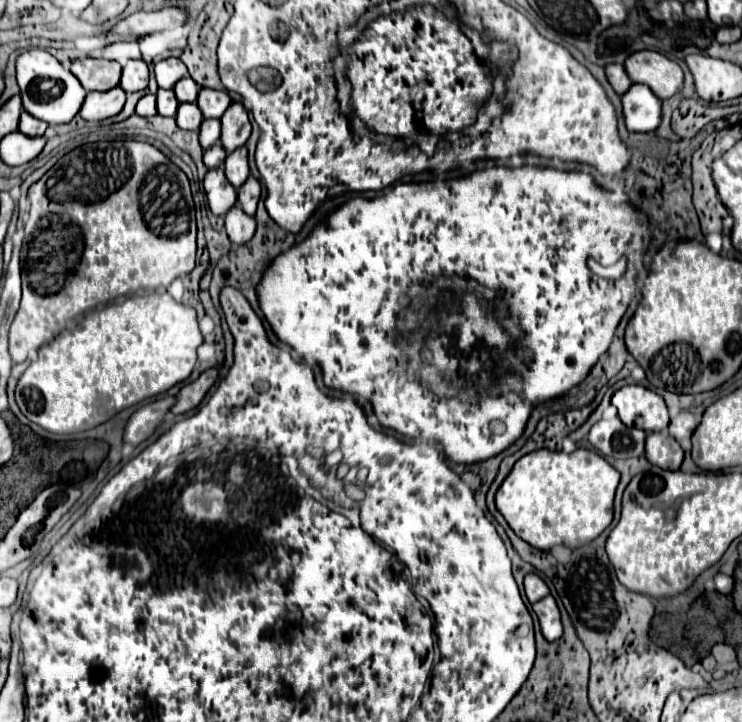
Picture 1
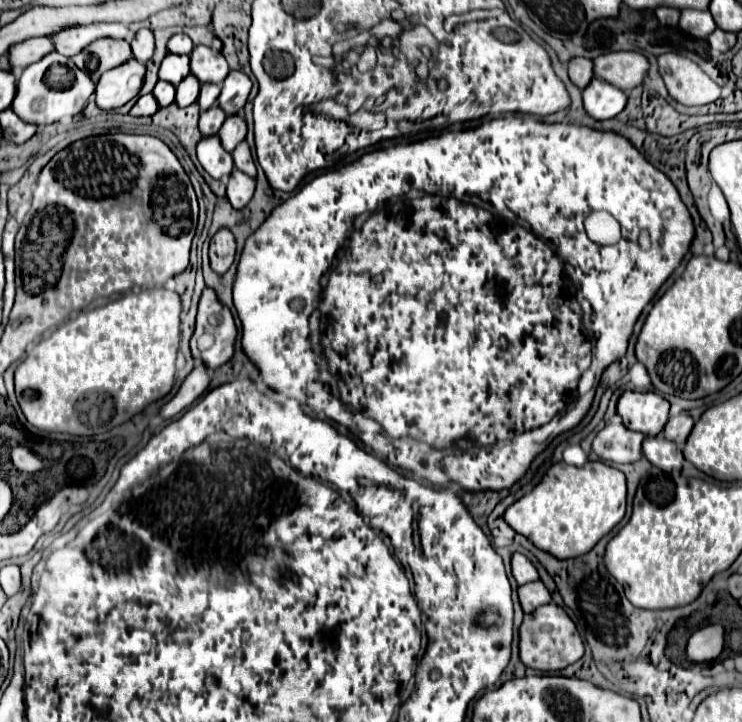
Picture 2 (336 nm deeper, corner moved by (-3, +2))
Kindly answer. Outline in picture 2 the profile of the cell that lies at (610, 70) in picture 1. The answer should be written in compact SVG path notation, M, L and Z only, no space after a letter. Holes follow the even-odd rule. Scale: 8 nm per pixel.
M574 57L568 63L568 73L574 85L578 85L580 89L584 89L586 85L590 85L592 77L594 77L594 63L586 57Z

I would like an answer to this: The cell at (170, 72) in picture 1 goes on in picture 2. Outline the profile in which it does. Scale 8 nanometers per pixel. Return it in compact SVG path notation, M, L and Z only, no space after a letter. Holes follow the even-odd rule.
M174 35L168 41L168 51L174 55L190 55L192 49L194 49L194 45L192 45L188 35Z

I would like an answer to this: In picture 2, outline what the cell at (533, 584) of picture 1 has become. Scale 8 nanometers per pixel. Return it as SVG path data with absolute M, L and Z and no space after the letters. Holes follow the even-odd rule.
M522 553L512 555L512 575L514 575L518 585L526 585L526 583L532 583L532 581L540 579L536 567Z

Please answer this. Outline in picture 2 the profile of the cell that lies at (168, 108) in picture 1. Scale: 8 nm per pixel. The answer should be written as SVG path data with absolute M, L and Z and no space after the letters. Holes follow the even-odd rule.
M158 81L158 83L156 83L156 87L154 87L154 91L152 91L152 95L156 97L156 101L158 101L158 105L160 105L160 107L168 107L168 105L172 105L172 103L174 103L176 89L174 89L174 85L172 85L172 83Z

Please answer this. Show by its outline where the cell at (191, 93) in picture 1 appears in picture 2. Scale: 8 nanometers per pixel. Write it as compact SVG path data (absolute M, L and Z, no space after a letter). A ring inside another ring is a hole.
M168 53L164 57L164 61L162 61L162 67L160 67L160 79L168 81L172 85L178 85L184 77L190 75L188 61L190 61L188 55L172 55L172 53Z

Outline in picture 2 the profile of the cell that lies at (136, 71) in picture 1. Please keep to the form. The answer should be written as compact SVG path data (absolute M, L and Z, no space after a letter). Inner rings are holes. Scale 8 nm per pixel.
M140 29L136 33L136 37L132 39L132 53L134 53L134 59L140 61L140 63L146 63L152 53L154 53L154 35L150 29Z

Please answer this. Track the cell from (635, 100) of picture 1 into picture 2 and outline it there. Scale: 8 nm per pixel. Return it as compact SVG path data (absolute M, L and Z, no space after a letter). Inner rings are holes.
M594 77L592 85L584 89L584 107L596 121L618 117L628 105L628 95L604 79Z

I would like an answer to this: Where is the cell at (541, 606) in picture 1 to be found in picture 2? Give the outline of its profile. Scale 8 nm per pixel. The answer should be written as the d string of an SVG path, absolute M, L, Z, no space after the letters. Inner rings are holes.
M534 581L532 585L520 587L518 589L518 597L520 597L520 603L522 603L524 613L532 613L532 611L536 611L542 605L552 603L550 591L544 587L542 581Z

